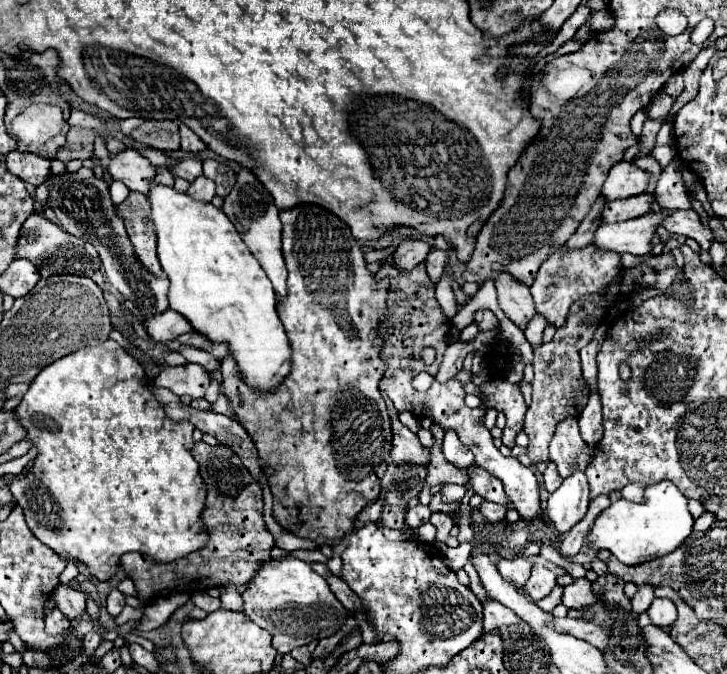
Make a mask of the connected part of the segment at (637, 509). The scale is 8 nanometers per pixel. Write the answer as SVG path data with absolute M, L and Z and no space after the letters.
M661 480L651 484L643 492L643 502L617 500L595 520L587 540L595 550L607 548L619 562L623 564L639 564L651 558L659 558L677 550L685 538L693 532L693 516L687 506L687 498L677 490L677 486L669 480Z

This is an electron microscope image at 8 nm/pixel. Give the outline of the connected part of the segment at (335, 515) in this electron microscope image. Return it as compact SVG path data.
M299 204L299 206L291 208L291 210L281 210L279 216L281 216L281 222L283 222L283 248L281 250L283 250L283 258L285 258L285 264L287 264L287 270L289 270L289 278L287 278L287 296L279 298L277 312L279 312L279 318L281 318L285 330L287 330L287 338L289 338L291 352L293 352L293 356L291 356L291 372L283 378L283 382L275 390L259 392L259 390L249 388L243 382L235 358L229 354L221 362L223 394L227 396L233 412L237 414L237 420L241 422L241 426L249 432L251 440L255 442L255 446L259 450L259 464L267 472L271 472L269 486L271 486L271 492L273 492L273 498L275 498L275 502L273 502L273 516L275 516L275 520L281 526L287 526L293 532L297 532L301 538L311 538L311 540L315 540L321 546L323 542L333 544L345 532L349 532L353 528L353 520L357 518L357 514L379 496L379 490L381 490L379 480L381 480L381 476L383 476L383 472L385 472L385 468L389 464L393 434L391 434L389 412L387 412L385 400L383 400L383 396L379 392L379 380L383 376L383 362L379 358L379 346L381 346L383 340L377 334L379 318L385 316L387 292L383 288L379 288L377 278L369 272L367 262L365 262L365 252L363 252L361 244L351 236L349 226L341 218L337 218L333 212L325 210L319 204Z

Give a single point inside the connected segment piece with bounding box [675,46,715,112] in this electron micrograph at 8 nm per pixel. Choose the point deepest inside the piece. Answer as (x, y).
(691, 72)

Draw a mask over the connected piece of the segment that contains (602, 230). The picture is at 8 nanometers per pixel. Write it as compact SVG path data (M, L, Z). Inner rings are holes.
M659 212L617 224L603 224L595 230L593 246L597 250L611 250L617 254L647 254L651 250L651 238L657 226Z

